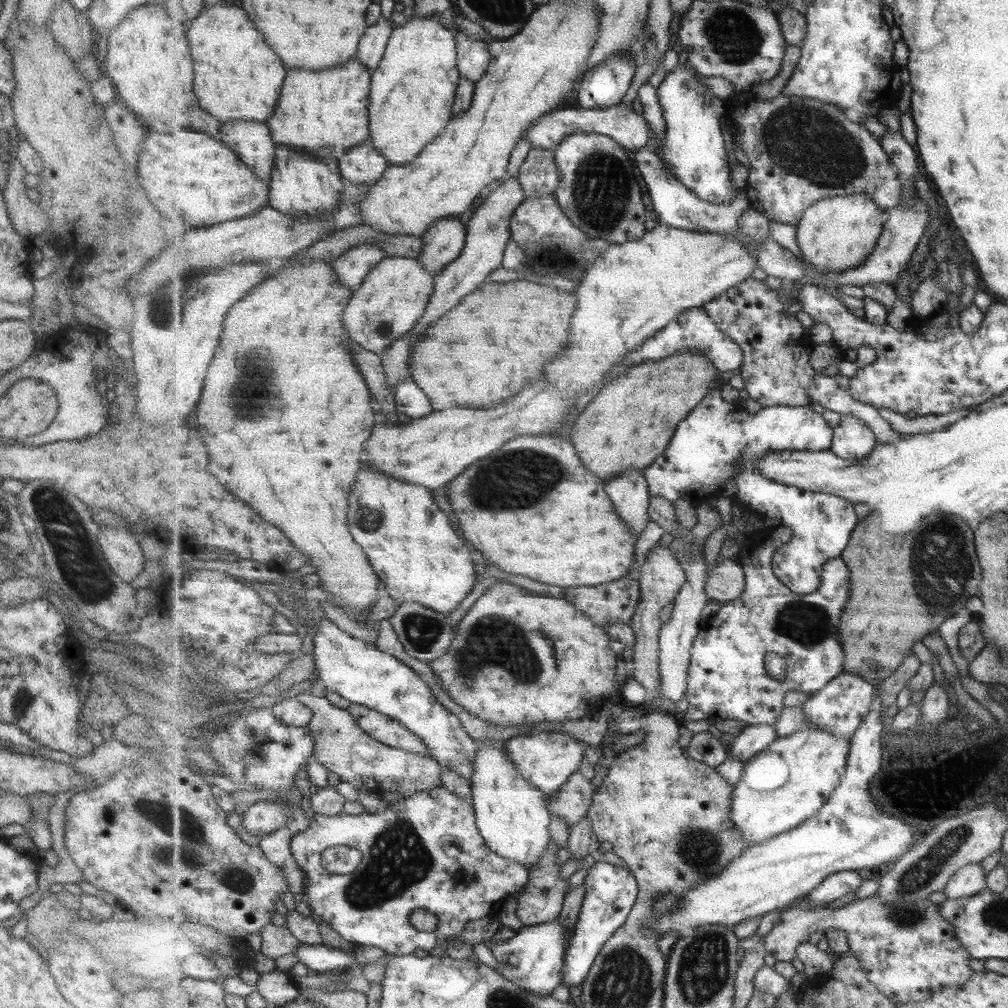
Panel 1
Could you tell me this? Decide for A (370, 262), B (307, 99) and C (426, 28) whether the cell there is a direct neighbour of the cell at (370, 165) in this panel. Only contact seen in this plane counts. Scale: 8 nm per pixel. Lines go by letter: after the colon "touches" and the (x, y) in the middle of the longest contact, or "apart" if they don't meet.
A: apart
B: touches (352, 147)
C: touches (379, 151)

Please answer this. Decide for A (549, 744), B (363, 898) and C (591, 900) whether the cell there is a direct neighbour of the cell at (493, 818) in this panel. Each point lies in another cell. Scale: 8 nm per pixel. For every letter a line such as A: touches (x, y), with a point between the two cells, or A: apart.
A: touches (520, 774)
B: touches (488, 846)
C: apart

